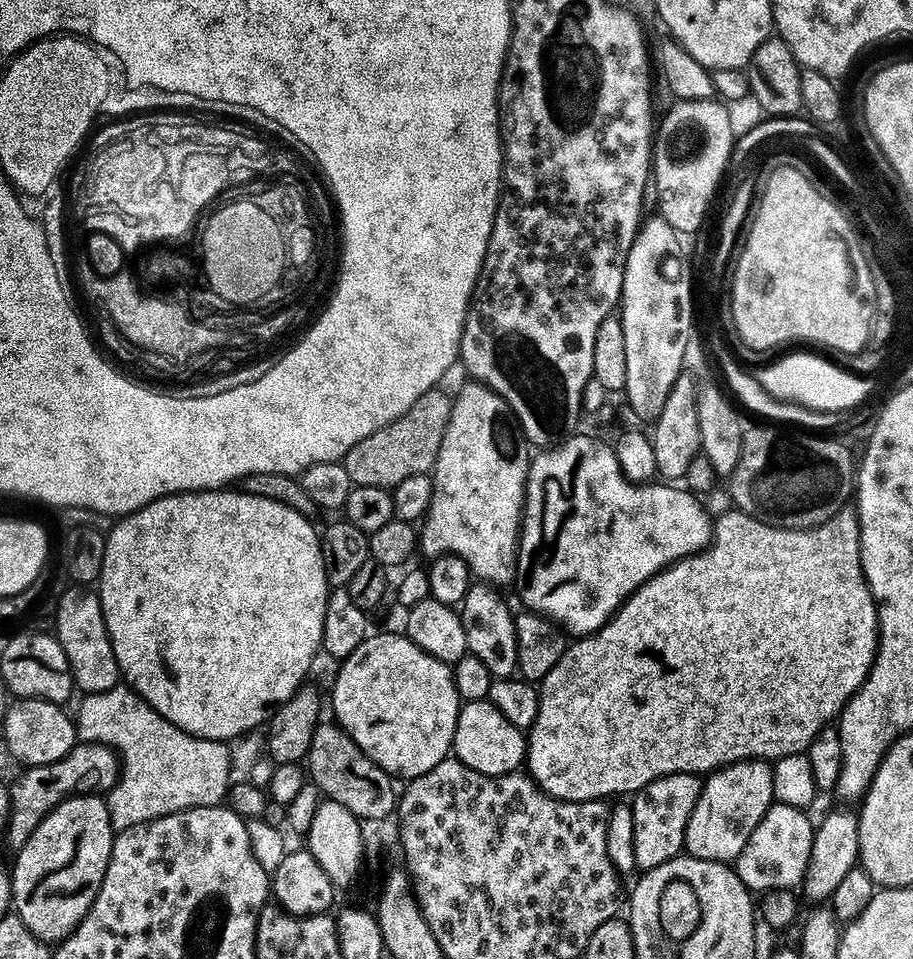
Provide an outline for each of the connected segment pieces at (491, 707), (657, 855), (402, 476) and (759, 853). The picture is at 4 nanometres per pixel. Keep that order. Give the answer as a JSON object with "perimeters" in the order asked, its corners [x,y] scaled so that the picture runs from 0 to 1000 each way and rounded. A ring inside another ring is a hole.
{"perimeters":[[[[518,730],[505,737],[499,758],[497,788],[524,807],[560,809],[575,800],[578,790],[578,767],[567,757],[554,753],[554,749],[541,733],[535,730]]],[[[738,807],[712,815],[696,827],[690,842],[694,853],[694,891],[697,903],[702,910],[715,909],[721,903],[740,896],[749,888],[751,865],[756,861],[756,849],[765,840],[769,813],[766,808]]],[[[482,408],[468,409],[444,434],[392,461],[392,465],[381,470],[375,483],[389,508],[414,507],[433,511],[440,503],[445,503],[445,498],[467,496],[476,489],[497,420],[494,412],[491,414]]],[[[851,836],[846,839],[839,853],[835,853],[830,865],[826,865],[821,878],[817,878],[817,884],[804,898],[808,916],[813,916],[820,930],[862,930],[880,923],[884,916],[895,867],[885,850],[884,846]]]]}

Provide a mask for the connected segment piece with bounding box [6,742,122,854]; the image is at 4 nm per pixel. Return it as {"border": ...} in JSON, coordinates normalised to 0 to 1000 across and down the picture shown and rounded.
{"border":[[[84,775],[81,783],[72,790],[45,801],[31,801],[27,809],[12,819],[13,848],[7,864],[9,880],[14,889],[21,891],[33,878],[45,857],[56,849],[69,834],[84,828],[118,828],[131,816],[134,798],[131,789],[114,776]]]}

